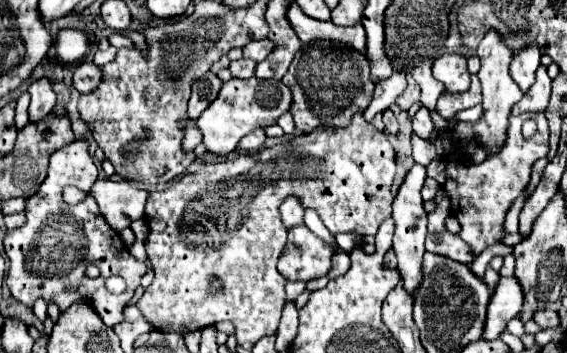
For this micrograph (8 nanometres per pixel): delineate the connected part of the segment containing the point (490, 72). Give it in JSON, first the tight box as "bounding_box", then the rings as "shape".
{"bounding_box":[453,30,523,154],"shape":[[[489,30],[485,34],[485,38],[481,40],[481,44],[477,48],[477,56],[481,58],[481,70],[477,76],[483,84],[483,116],[475,124],[459,122],[453,130],[453,138],[471,138],[477,134],[481,138],[481,144],[485,144],[489,148],[489,154],[495,154],[495,152],[499,152],[499,148],[505,142],[507,116],[509,116],[513,104],[521,100],[523,92],[519,90],[519,86],[513,82],[513,78],[509,74],[513,50],[509,50],[509,46],[505,44],[505,40],[501,40],[501,34],[497,34],[497,30]]]}

